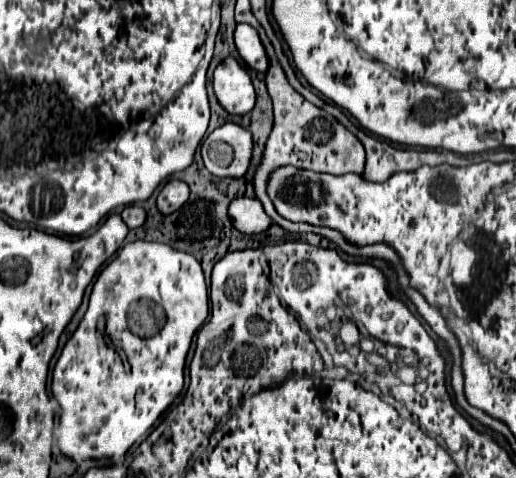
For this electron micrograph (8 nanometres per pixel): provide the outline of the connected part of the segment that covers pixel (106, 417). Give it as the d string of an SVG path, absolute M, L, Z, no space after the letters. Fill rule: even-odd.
M130 242L126 244L114 260L102 268L98 274L92 294L90 294L90 306L78 324L78 330L72 334L72 338L66 342L66 346L60 352L60 358L56 360L54 372L52 372L52 400L60 408L60 420L56 428L56 442L62 456L70 460L90 462L90 460L120 460L126 456L130 446L144 436L156 420L168 410L168 406L180 396L184 388L184 366L186 366L186 354L190 350L192 338L196 330L204 324L206 316L210 313L210 302L206 282L202 268L194 256L188 252L174 250L168 244L160 242ZM150 298L156 304L160 304L166 310L166 326L152 338L138 338L128 330L126 324L126 312L130 302ZM98 316L108 316L106 320L106 334L112 340L114 346L122 348L128 356L130 372L124 370L118 354L106 344L102 334L96 328Z

